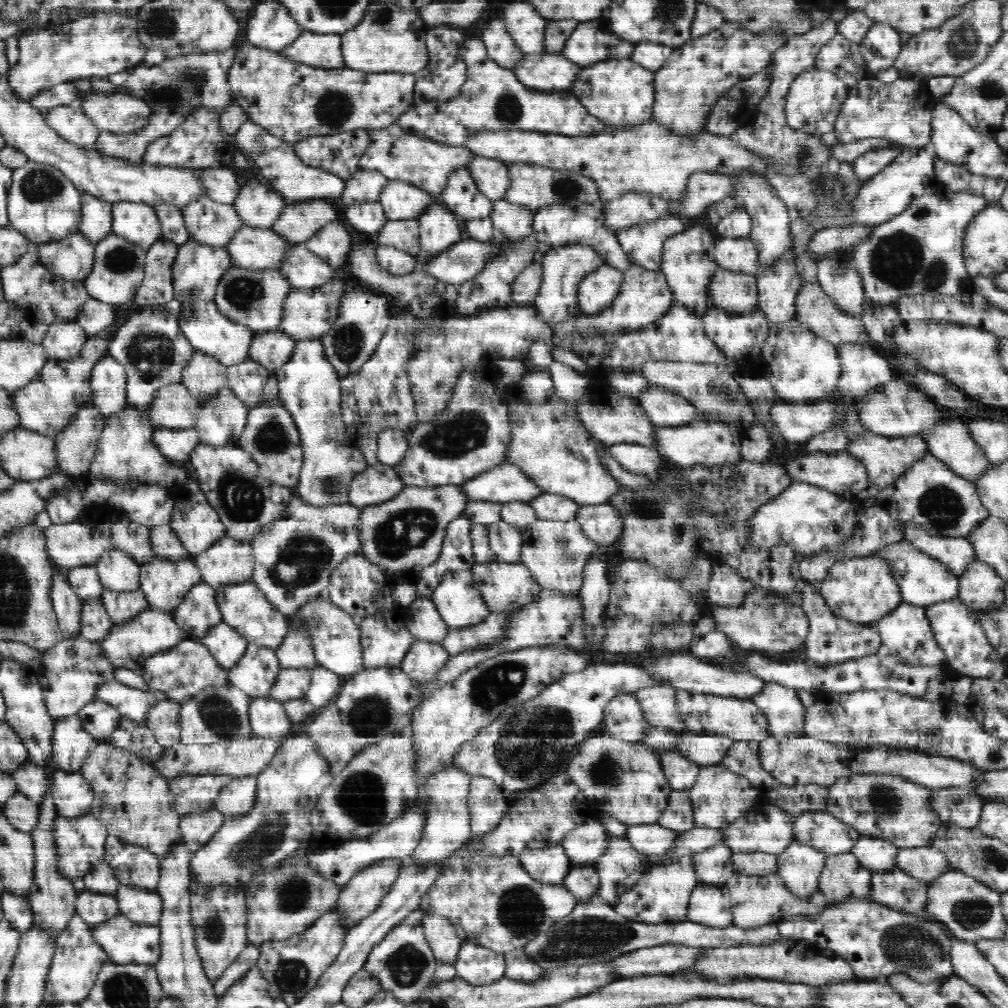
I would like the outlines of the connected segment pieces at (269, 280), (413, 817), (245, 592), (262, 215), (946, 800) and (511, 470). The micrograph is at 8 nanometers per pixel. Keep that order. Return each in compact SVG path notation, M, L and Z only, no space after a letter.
M233 267L220 278L214 303L230 320L243 324L254 333L276 331L284 314L284 300L293 290L290 282L279 270L254 271Z
M415 802L404 812L395 818L389 825L380 828L376 834L364 839L352 840L337 848L321 849L308 855L308 865L318 871L324 878L331 880L341 888L348 884L348 881L361 870L368 868L372 863L382 859L409 859L420 843L422 832L426 822L426 813L420 805Z
M252 579L244 580L242 584L234 584L228 588L220 588L220 592L216 590L216 601L218 601L222 620L246 637L249 643L276 649L282 644L291 628L287 616L278 612L268 602L265 594Z
M252 180L242 185L232 205L244 225L271 228L280 219L288 203L269 185Z
M964 788L932 789L930 800L940 821L962 828L977 826L984 803L978 795Z
M508 461L467 480L460 487L472 502L528 502L543 493L518 465Z

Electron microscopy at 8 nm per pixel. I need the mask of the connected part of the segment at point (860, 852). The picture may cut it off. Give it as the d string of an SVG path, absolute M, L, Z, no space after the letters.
M862 836L854 844L851 854L861 865L873 872L889 871L897 868L898 850L894 844L882 837Z

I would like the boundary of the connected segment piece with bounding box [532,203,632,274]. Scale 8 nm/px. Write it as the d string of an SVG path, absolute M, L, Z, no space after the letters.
M552 204L544 208L539 208L533 216L533 236L532 239L544 245L584 245L594 248L603 259L603 265L612 266L620 270L623 274L632 268L632 262L620 247L618 238L614 233L608 231L604 225L603 207L600 204L583 204L570 208L566 204Z

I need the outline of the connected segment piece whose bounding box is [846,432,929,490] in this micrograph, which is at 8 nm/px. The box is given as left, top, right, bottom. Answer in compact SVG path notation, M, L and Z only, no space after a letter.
M866 432L858 440L850 441L846 451L866 467L870 483L880 490L896 482L916 460L929 453L926 441L920 435L887 437L870 432Z

